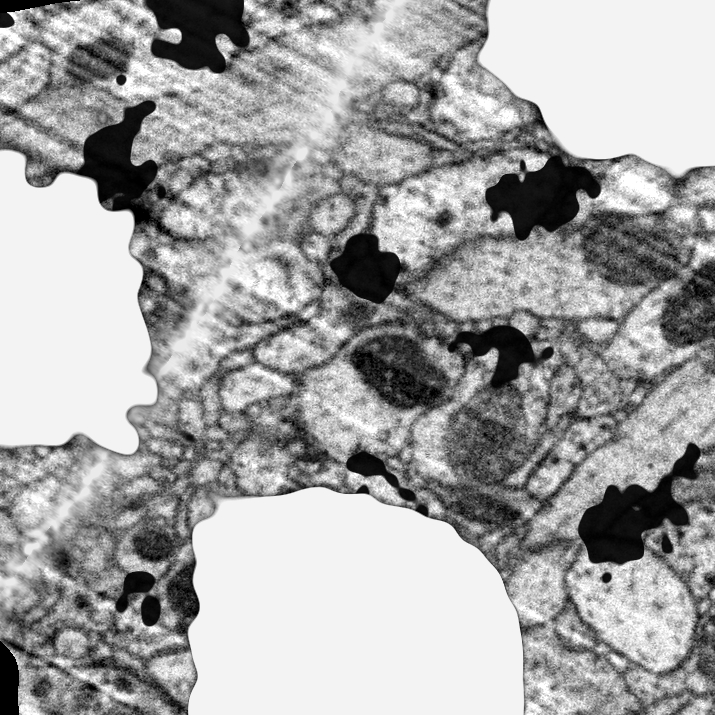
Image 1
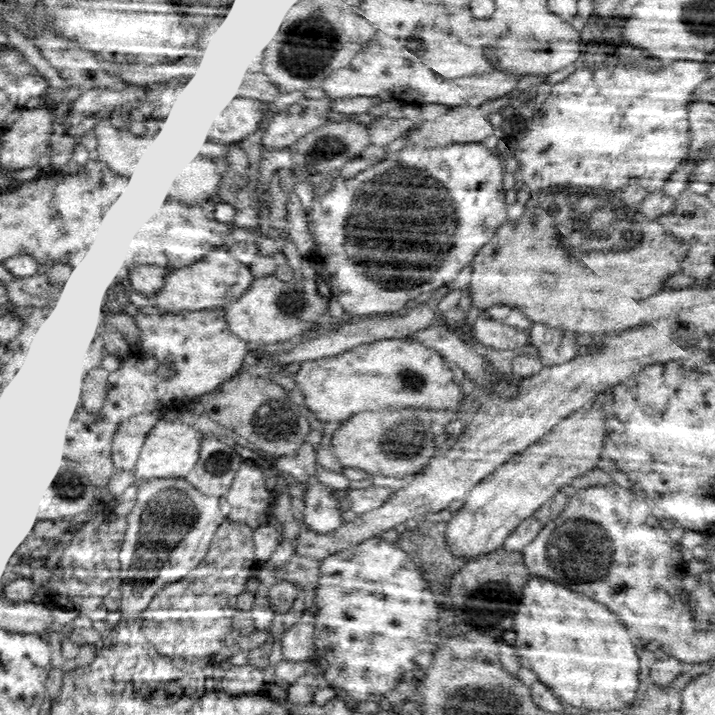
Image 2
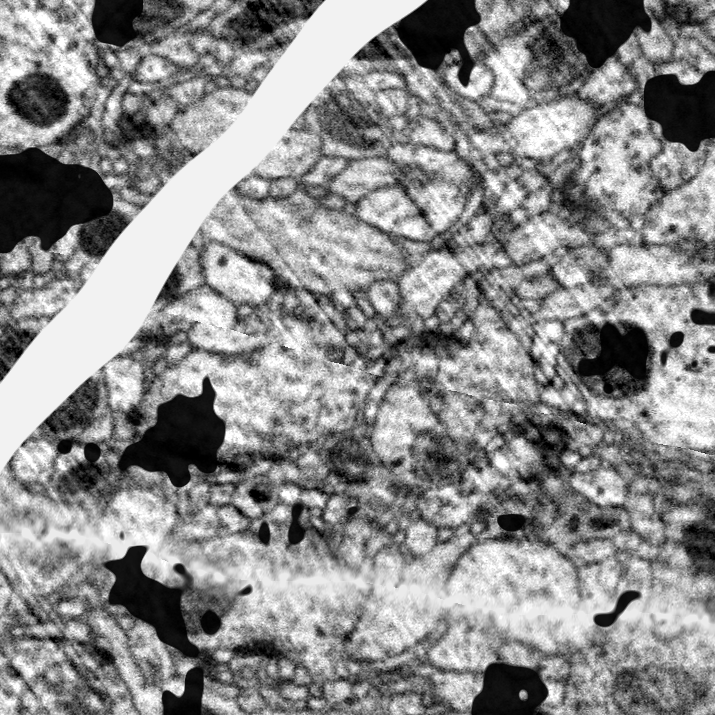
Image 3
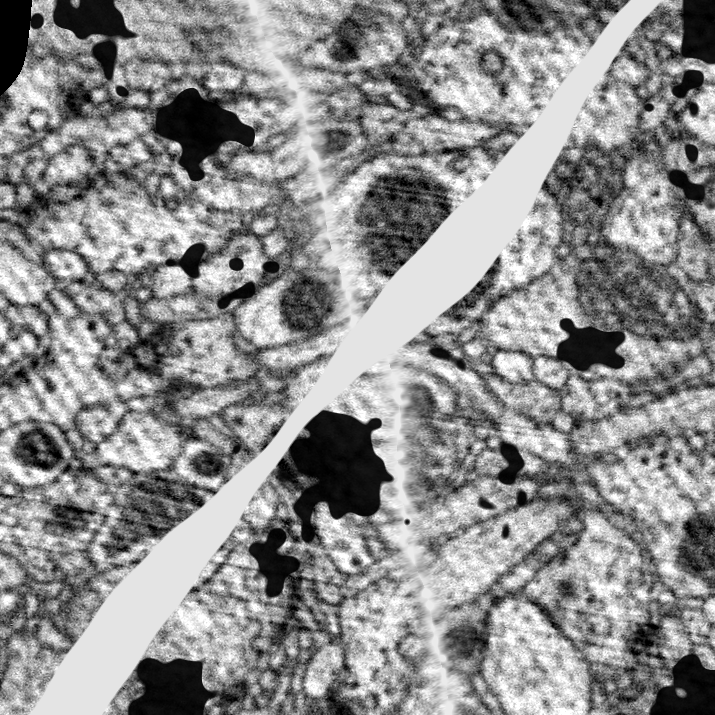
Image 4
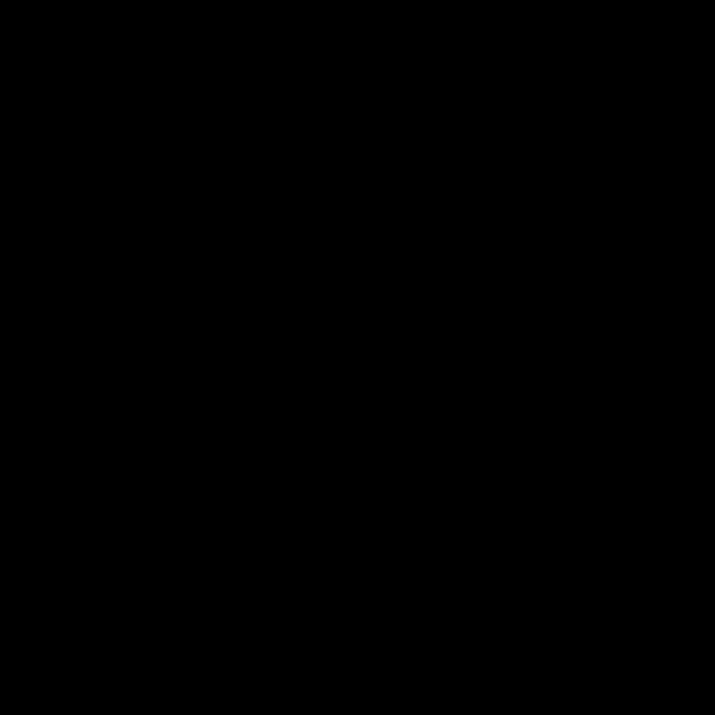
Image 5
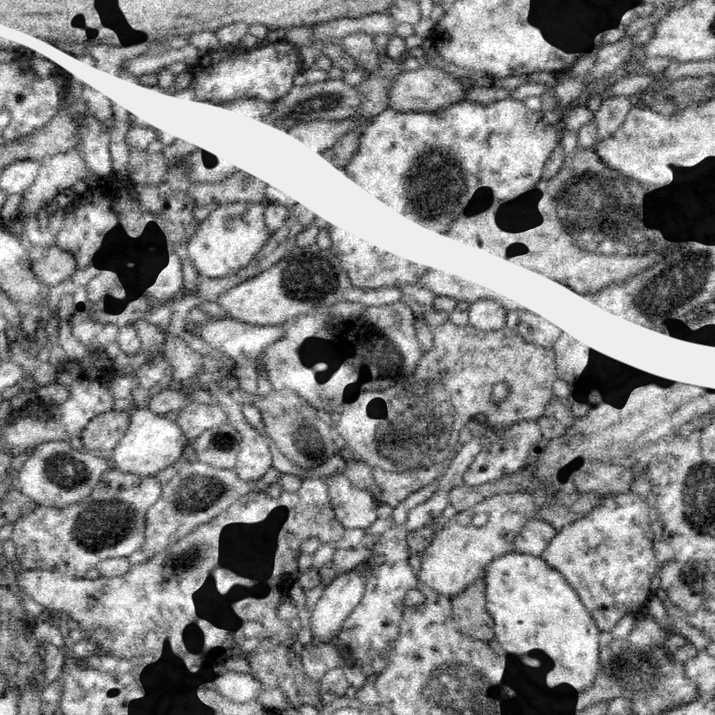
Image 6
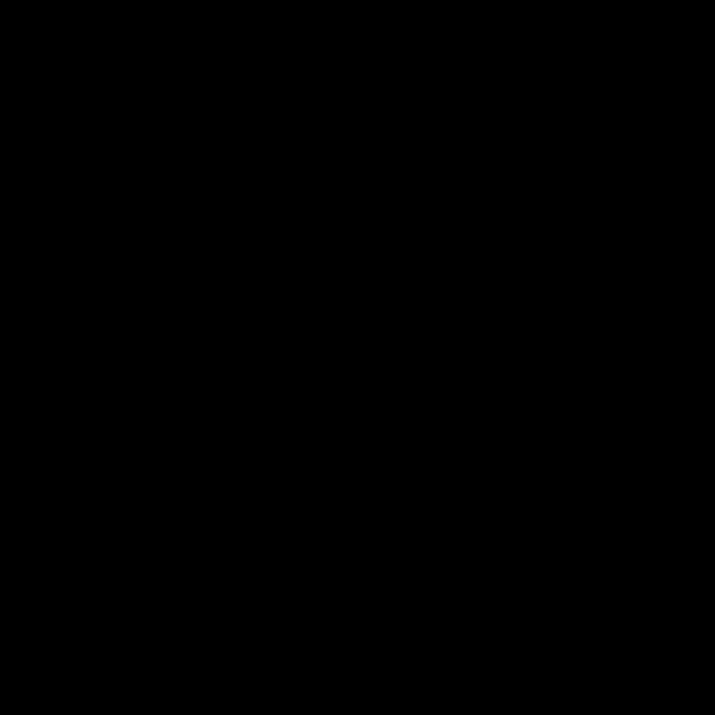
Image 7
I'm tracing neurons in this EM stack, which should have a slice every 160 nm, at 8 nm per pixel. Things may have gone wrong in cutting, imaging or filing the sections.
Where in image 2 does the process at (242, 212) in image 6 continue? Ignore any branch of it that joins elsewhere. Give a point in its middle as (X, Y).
(222, 279)

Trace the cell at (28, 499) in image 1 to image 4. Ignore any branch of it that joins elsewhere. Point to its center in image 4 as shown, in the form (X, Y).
(17, 349)

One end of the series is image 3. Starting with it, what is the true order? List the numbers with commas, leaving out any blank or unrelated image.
3, 1, 6, 4, 2

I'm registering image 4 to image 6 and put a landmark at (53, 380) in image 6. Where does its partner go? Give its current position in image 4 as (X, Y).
(38, 366)

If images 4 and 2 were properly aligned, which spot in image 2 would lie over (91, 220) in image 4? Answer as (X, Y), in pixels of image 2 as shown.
(28, 220)

